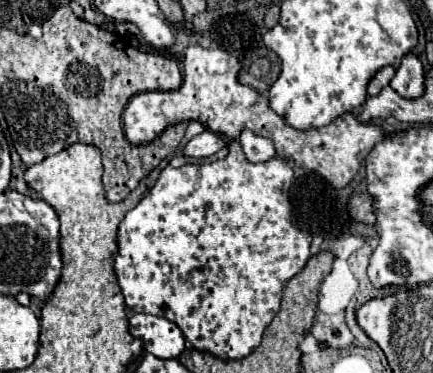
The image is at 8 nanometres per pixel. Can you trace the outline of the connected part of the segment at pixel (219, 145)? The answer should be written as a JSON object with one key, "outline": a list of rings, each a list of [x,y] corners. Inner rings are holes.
{"outline":[[[205,129],[201,135],[193,137],[187,145],[185,145],[185,155],[189,157],[211,157],[213,153],[217,153],[219,149],[223,149],[227,143],[221,135]]]}

